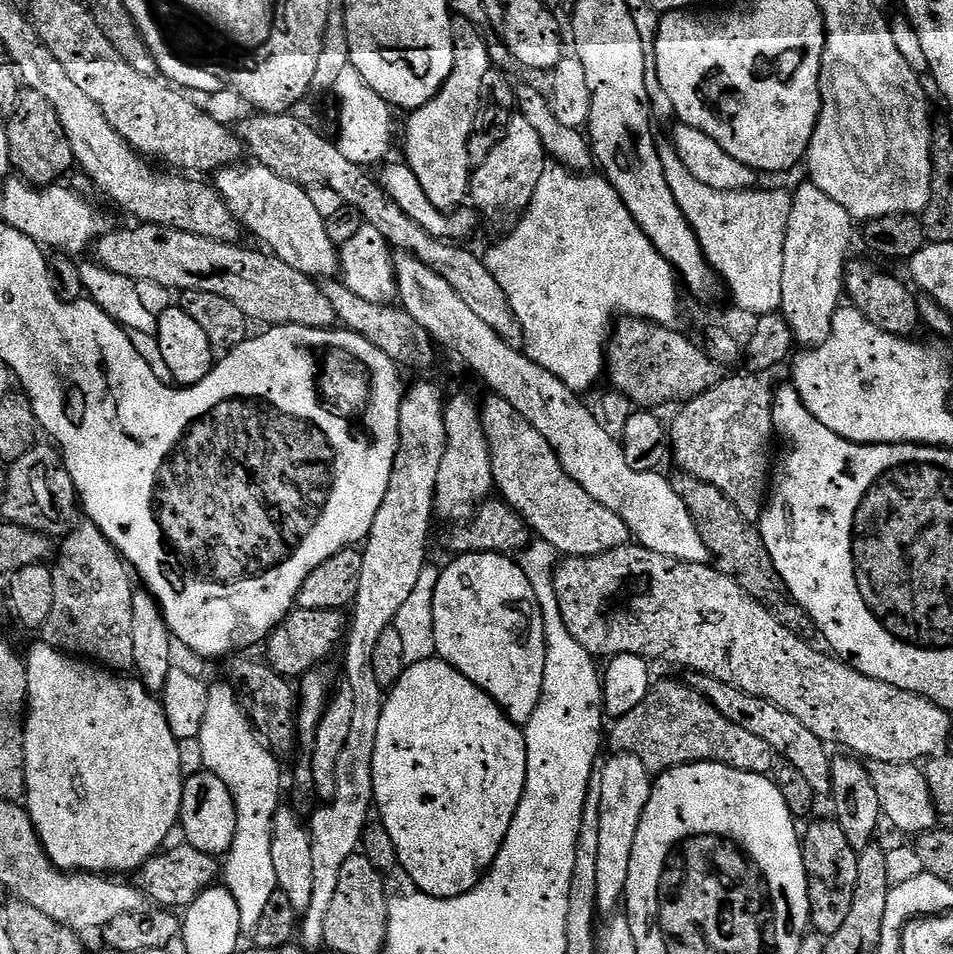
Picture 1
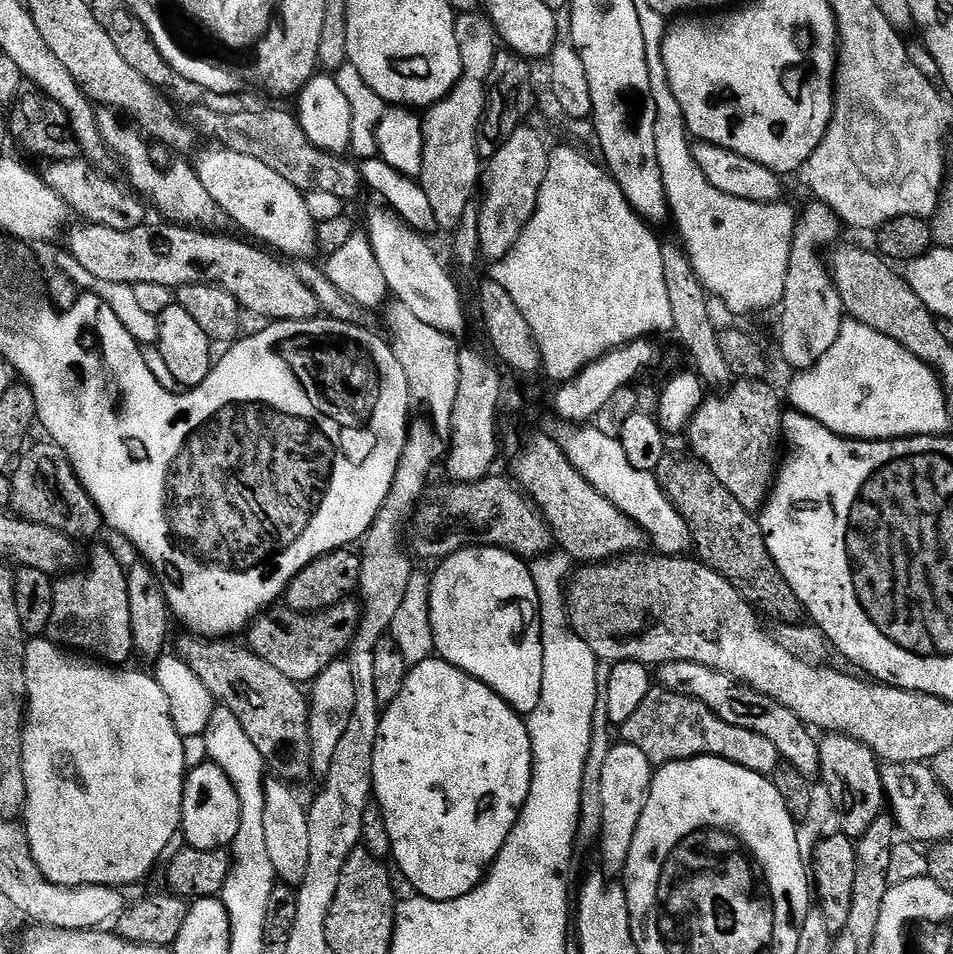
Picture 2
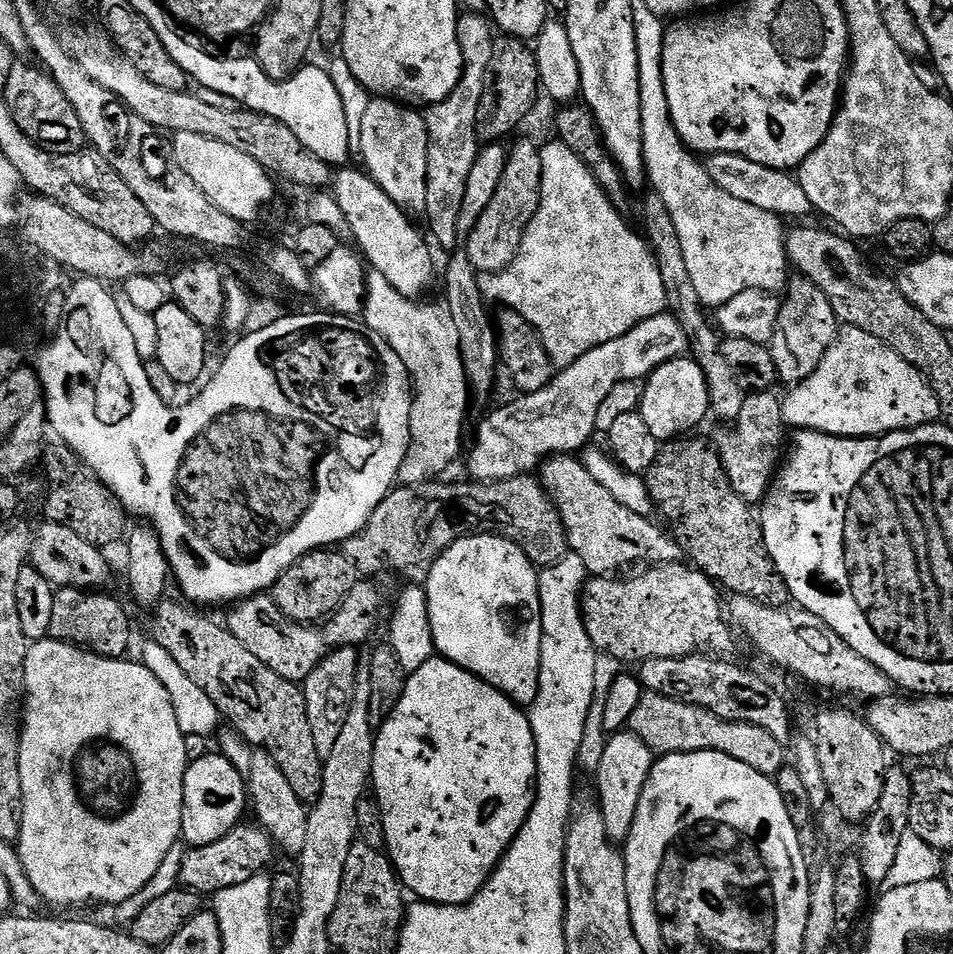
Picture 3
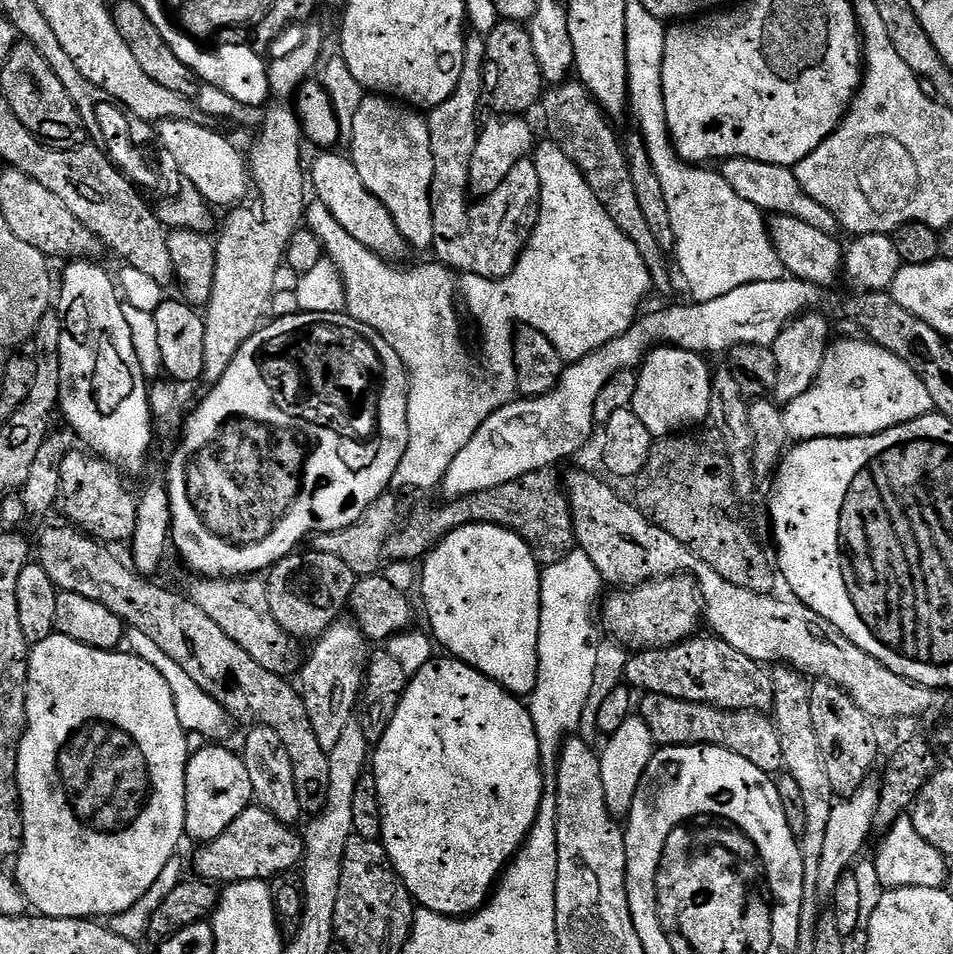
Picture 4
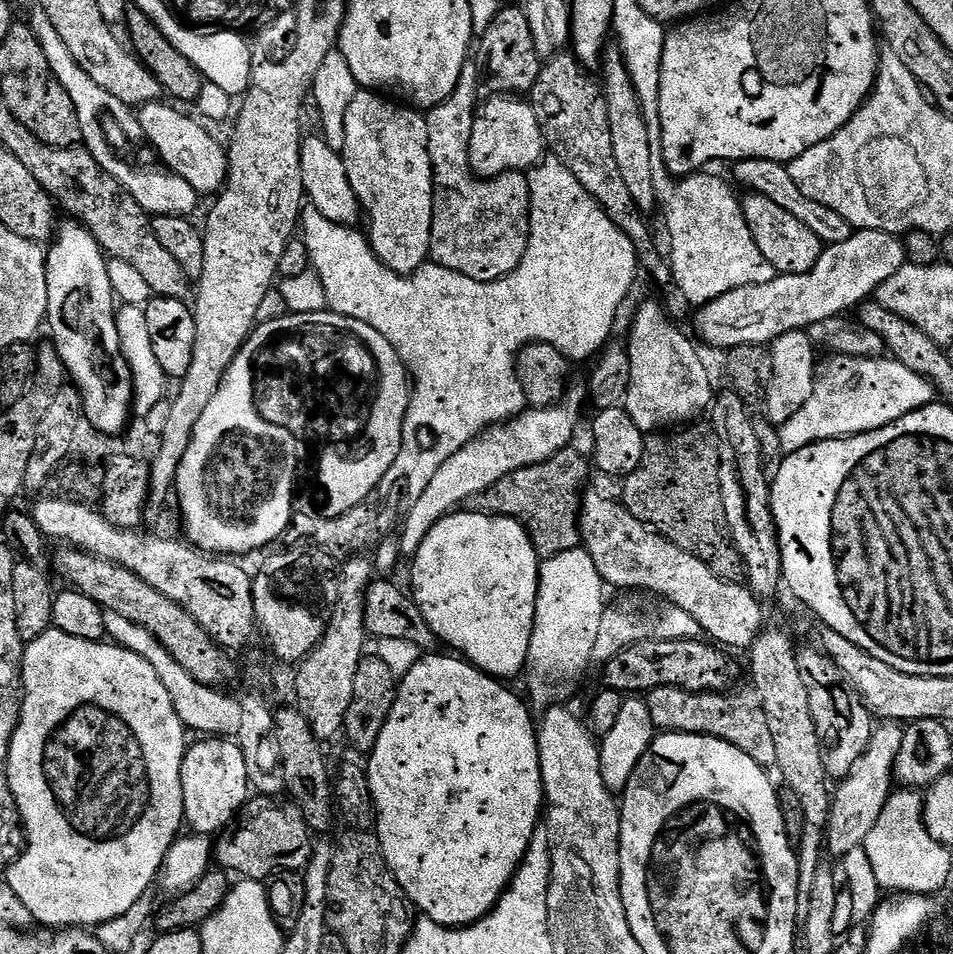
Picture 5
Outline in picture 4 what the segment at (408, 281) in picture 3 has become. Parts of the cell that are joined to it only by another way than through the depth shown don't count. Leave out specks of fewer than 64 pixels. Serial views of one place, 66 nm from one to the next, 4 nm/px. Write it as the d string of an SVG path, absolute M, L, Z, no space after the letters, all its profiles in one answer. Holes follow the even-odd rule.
M324 150L319 153L320 157L312 164L312 172L310 168L310 188L314 193L315 199L321 200L324 205L334 214L334 218L338 218L338 226L342 226L342 230L346 230L346 234L350 234L350 238L358 238L358 242L362 242L362 246L366 246L371 252L377 252L379 256L383 256L389 262L396 262L403 252L406 252L406 245L400 231L397 230L392 222L391 216L388 215L380 203L378 198L374 198L374 194L370 194L366 190L366 186L362 182L362 178L358 178L358 170L353 166L351 159L347 155L339 156L339 151Z

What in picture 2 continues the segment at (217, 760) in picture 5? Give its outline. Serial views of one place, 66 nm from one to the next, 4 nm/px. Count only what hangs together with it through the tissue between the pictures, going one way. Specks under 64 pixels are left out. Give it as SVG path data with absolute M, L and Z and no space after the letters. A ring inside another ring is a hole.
M203 762L189 771L184 778L184 797L182 798L182 818L180 827L184 834L184 843L194 850L227 849L234 842L240 825L240 803L238 790L230 782L226 770L217 764Z

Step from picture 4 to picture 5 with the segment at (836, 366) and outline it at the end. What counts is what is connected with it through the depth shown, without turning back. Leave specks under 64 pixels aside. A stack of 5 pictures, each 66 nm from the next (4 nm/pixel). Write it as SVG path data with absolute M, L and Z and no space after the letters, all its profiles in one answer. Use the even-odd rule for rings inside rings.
M833 355L828 365L823 365L822 371L817 375L816 385L812 396L794 414L790 422L780 429L781 453L797 452L811 444L817 444L819 440L838 440L846 436L861 436L863 432L873 432L901 420L906 414L917 412L934 400L934 389L926 378L914 374L914 370L906 370L902 362L891 358L880 359L878 357L852 357Z

